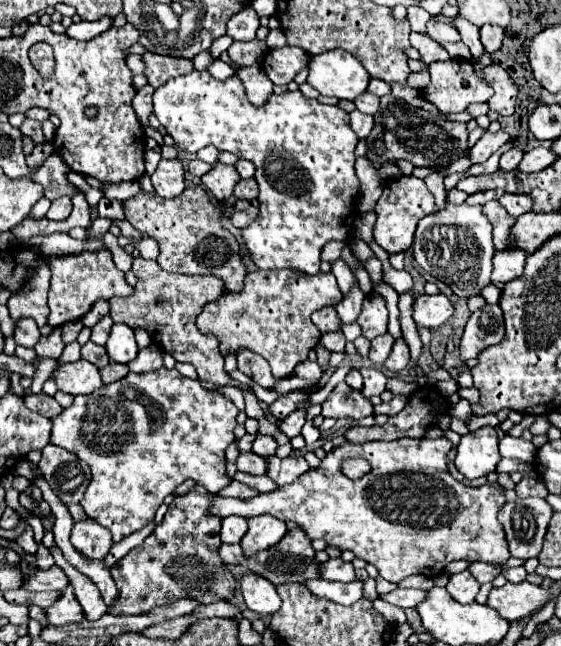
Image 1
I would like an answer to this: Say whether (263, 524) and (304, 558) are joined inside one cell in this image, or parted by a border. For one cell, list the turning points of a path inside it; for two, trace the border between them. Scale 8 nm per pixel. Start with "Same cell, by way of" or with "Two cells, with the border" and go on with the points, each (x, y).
Two cells, with the border (240, 544), (243, 554), (250, 558), (252, 555), (258, 554), (260, 551), (279, 543), (282, 537), (287, 535), (287, 531)

